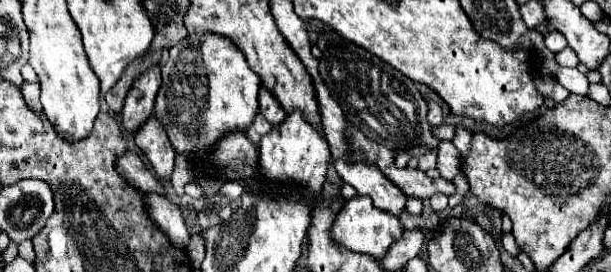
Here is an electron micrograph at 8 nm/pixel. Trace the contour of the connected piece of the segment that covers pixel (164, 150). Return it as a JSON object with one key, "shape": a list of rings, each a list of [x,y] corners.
{"shape":[[[153,115],[135,131],[135,143],[137,147],[147,155],[151,161],[157,177],[169,179],[173,173],[173,161],[175,161],[175,149],[167,137],[167,131],[159,125],[159,119]]]}

